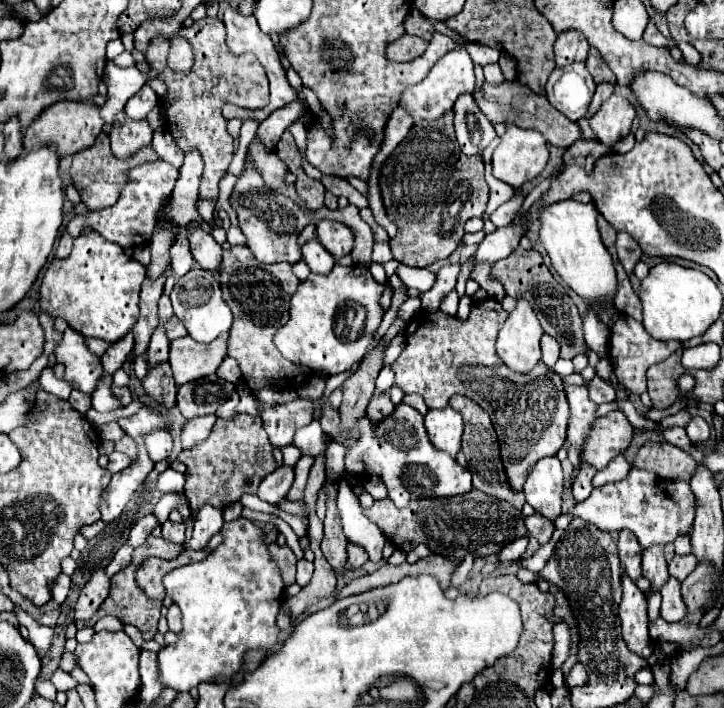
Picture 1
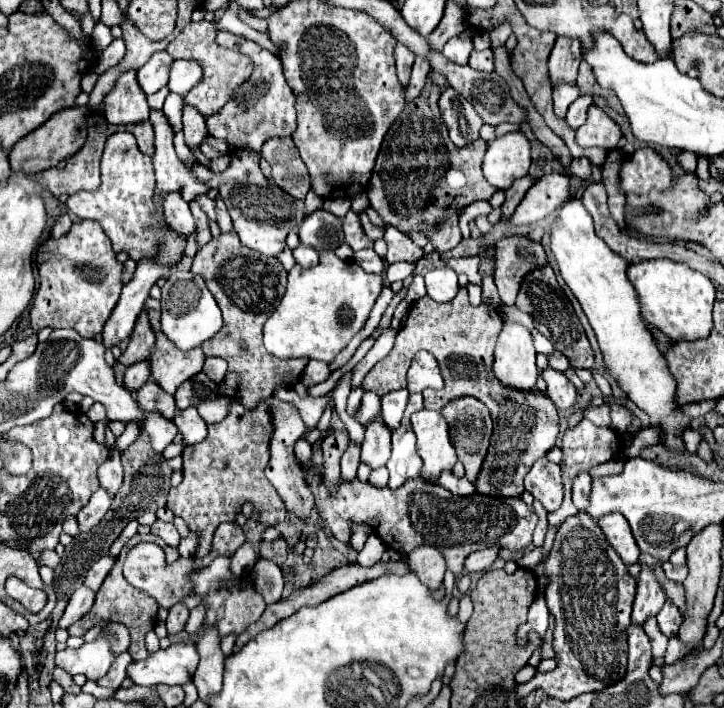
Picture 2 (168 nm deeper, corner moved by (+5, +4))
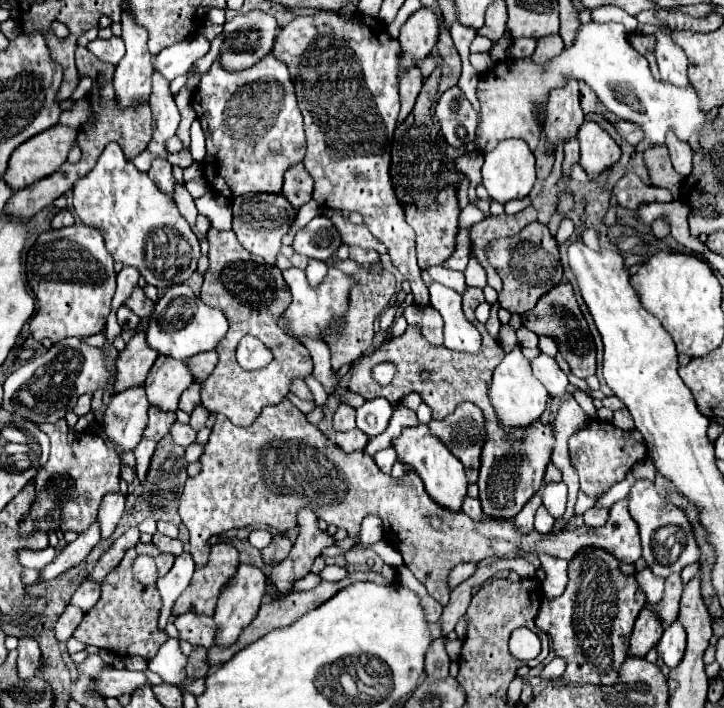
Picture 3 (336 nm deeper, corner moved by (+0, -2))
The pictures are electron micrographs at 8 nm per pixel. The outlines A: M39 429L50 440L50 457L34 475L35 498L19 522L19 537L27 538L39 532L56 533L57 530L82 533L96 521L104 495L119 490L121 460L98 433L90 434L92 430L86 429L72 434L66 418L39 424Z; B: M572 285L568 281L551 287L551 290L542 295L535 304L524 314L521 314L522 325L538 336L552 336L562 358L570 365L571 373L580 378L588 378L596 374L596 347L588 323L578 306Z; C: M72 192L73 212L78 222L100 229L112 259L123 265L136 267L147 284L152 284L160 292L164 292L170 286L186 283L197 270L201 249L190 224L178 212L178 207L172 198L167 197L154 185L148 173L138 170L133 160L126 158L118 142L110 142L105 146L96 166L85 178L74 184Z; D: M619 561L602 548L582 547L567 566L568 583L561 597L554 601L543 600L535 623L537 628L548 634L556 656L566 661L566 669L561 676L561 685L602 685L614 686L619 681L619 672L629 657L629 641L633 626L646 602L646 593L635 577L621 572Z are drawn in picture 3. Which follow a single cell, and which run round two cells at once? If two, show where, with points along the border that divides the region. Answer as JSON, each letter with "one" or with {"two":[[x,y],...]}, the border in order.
{"A":"one","B":"one","C":"one","D":"one"}

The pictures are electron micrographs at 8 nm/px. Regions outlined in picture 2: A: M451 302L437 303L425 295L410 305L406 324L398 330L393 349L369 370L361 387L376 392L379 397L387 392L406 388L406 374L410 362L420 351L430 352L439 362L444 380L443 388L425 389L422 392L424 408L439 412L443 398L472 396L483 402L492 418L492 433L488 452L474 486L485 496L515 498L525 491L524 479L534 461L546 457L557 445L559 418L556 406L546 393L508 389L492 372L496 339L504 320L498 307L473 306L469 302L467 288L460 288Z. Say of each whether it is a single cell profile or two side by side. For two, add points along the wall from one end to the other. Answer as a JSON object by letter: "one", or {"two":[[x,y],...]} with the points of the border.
{"A":"one"}

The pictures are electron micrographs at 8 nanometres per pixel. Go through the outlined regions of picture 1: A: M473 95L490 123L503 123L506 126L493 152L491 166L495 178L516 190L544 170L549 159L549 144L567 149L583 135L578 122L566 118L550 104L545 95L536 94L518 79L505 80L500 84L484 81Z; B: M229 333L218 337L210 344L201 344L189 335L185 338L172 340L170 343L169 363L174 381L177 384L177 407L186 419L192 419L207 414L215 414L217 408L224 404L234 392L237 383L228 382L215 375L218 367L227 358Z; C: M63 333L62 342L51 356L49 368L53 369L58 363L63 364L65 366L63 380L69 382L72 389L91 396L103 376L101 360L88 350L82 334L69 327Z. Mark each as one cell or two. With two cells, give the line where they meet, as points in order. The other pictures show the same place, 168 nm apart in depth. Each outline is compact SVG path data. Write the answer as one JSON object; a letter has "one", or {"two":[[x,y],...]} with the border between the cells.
{"A":{"two":[[505,125],[507,123],[514,123],[518,127],[536,130],[548,144]]},"B":{"two":[[214,375],[199,377],[177,386]]},"C":"one"}

